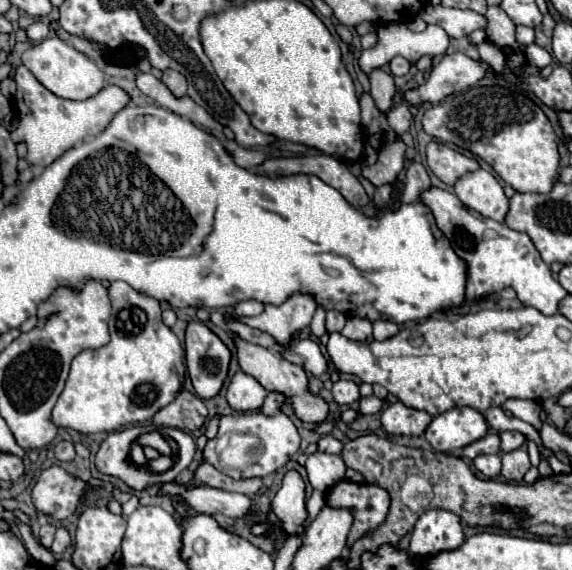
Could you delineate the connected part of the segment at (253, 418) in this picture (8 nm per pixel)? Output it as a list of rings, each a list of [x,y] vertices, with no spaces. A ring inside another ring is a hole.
[[[248,411],[248,413],[235,413],[232,415],[224,415],[222,421],[220,421],[218,427],[218,433],[214,439],[210,439],[204,447],[204,461],[208,461],[210,465],[214,465],[220,473],[232,477],[232,479],[248,479],[248,477],[266,477],[266,475],[272,475],[276,469],[284,467],[290,457],[300,449],[300,435],[298,435],[298,429],[296,425],[292,423],[292,419],[284,413],[278,413],[274,417],[268,417],[268,415],[262,415],[262,413],[256,413],[256,411]],[[240,433],[252,433],[252,435],[258,435],[262,445],[264,445],[264,453],[260,453],[258,457],[258,463],[252,465],[252,467],[246,467],[242,471],[236,471],[236,469],[228,469],[224,465],[220,465],[218,461],[218,455],[228,447],[230,443],[230,435],[240,435]]]

